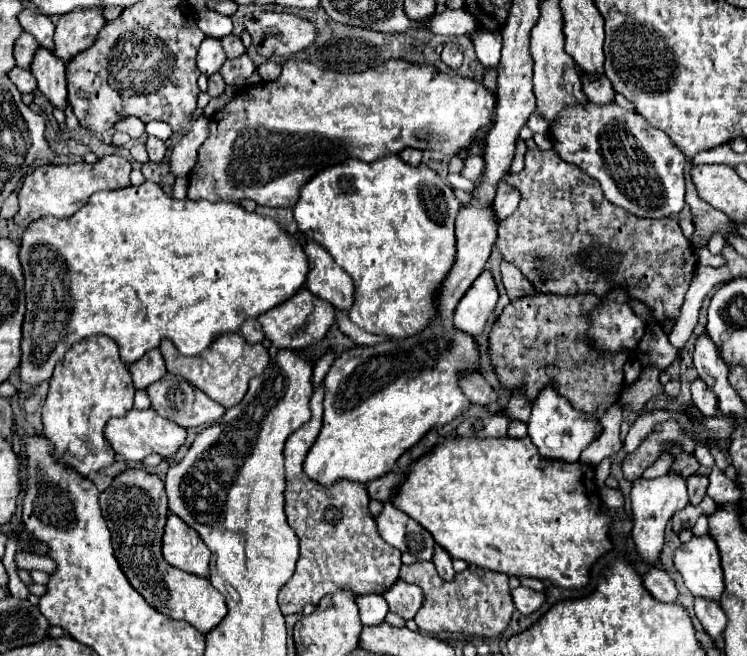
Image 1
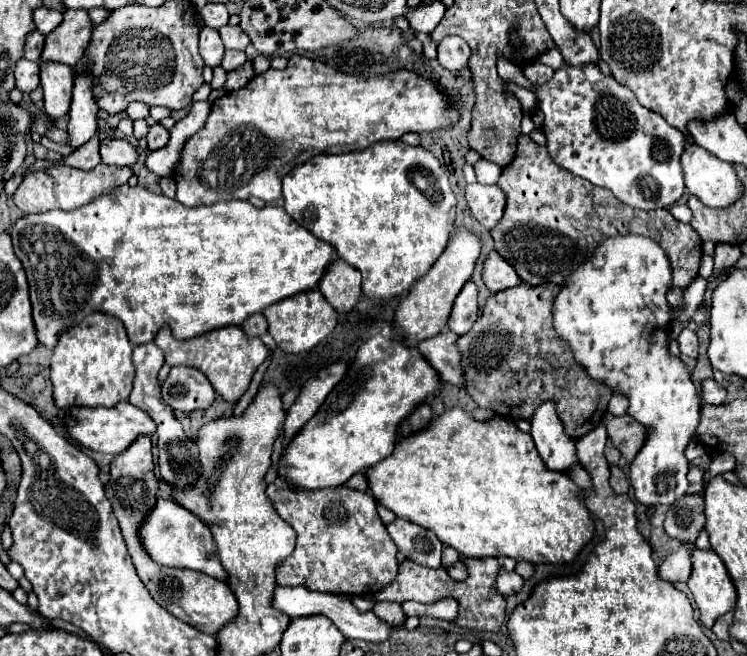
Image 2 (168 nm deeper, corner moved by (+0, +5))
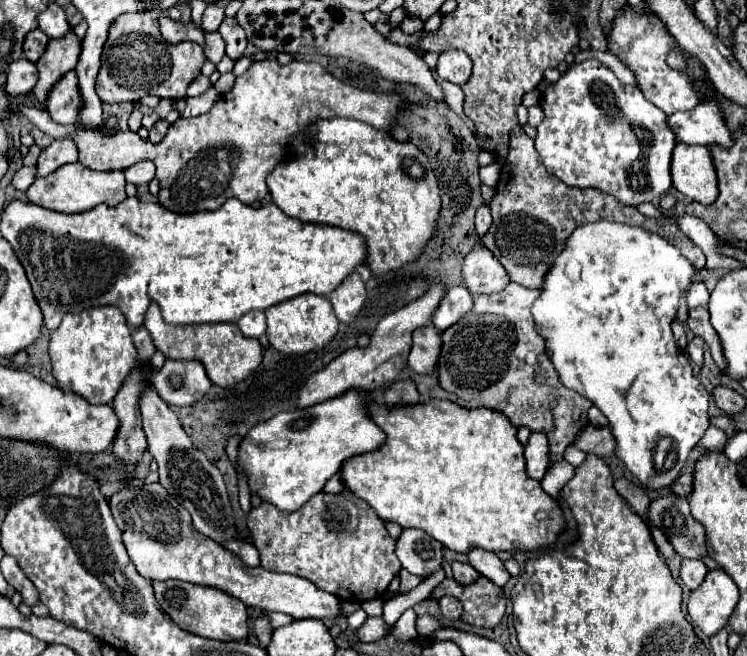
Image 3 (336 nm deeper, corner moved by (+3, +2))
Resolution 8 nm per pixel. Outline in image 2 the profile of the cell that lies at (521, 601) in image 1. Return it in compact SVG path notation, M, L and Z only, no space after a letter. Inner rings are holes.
M504 567L500 569L500 575L496 577L496 589L504 595L504 597L510 597L510 595L516 595L524 589L524 579L518 575L518 573L508 573L504 571Z

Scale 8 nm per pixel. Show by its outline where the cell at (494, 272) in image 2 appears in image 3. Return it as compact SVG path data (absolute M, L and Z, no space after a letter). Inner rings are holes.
M475 244L475 248L463 258L461 270L465 288L471 292L471 296L501 292L511 282L505 268L483 244Z

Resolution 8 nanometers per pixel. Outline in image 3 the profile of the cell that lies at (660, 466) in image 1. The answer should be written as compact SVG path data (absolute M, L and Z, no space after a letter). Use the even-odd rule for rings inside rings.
M709 426L707 432L705 432L705 436L701 438L699 446L707 448L707 450L723 450L727 440L729 440L729 436L727 436L721 428L717 428L717 426Z

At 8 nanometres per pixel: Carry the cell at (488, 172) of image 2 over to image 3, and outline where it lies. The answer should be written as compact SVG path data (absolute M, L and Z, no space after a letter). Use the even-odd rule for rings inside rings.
M493 162L493 164L489 164L489 166L483 166L481 172L479 172L479 176L481 176L481 182L483 182L485 186L495 186L497 180L499 180L499 164Z

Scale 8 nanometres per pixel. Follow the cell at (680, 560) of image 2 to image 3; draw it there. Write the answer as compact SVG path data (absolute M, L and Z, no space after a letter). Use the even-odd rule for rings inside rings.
M683 560L681 562L681 580L685 582L687 588L695 590L701 586L701 582L707 576L707 566L701 560Z

